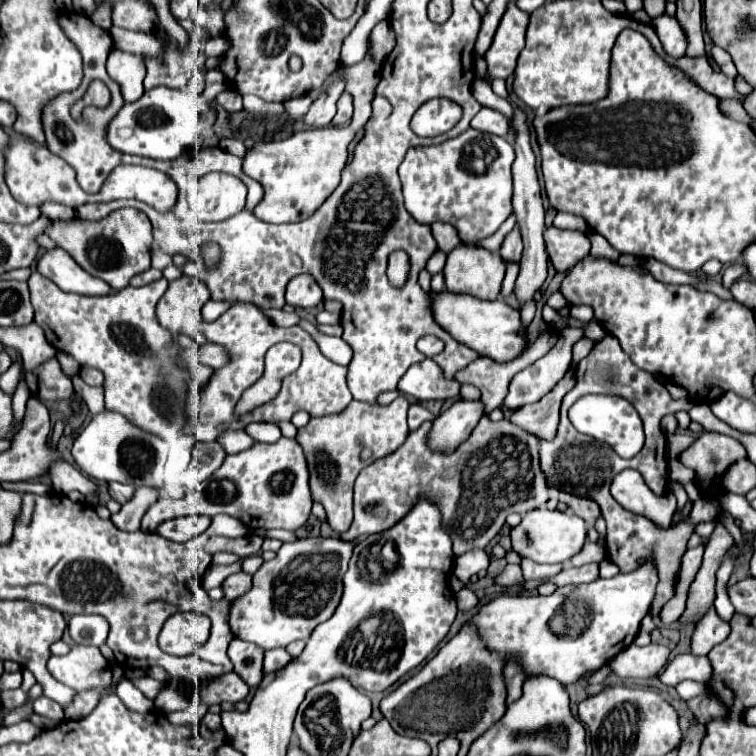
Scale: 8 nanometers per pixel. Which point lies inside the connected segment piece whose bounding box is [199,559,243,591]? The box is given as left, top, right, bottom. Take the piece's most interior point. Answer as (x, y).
(215, 576)

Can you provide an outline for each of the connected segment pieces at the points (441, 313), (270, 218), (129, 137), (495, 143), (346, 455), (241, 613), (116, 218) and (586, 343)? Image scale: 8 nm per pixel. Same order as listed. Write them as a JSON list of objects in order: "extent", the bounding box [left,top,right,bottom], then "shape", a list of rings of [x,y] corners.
[{"extent":[433,291,527,363],"shape":[[[449,291],[435,295],[433,297],[433,313],[437,323],[445,327],[457,341],[465,343],[479,355],[485,355],[497,363],[509,363],[517,359],[525,349],[527,349],[527,339],[525,339],[525,327],[519,315],[519,309],[509,307],[503,299],[497,301],[479,301],[473,299],[471,295],[453,295]]]},{"extent":[243,55,379,223],"shape":[[[367,55],[361,63],[345,69],[345,77],[345,91],[355,97],[355,115],[351,125],[333,129],[303,129],[283,141],[257,141],[247,151],[243,159],[243,171],[265,189],[263,199],[257,205],[257,219],[265,223],[299,223],[313,215],[337,189],[341,169],[347,163],[347,145],[353,141],[355,133],[369,121],[373,89],[379,79],[379,65],[373,63]]]},{"extent":[107,71,229,161],"shape":[[[209,71],[209,81],[203,95],[191,95],[187,91],[169,87],[157,87],[153,91],[145,91],[145,95],[139,101],[123,105],[119,115],[109,125],[107,141],[113,149],[121,153],[163,161],[177,159],[185,147],[199,143],[201,135],[213,129],[217,121],[213,101],[227,87],[229,83],[225,83],[225,75],[221,75],[219,71]]]},{"extent":[399,129,515,243],"shape":[[[467,129],[455,139],[449,139],[441,145],[431,147],[411,147],[405,155],[405,161],[399,167],[399,177],[403,183],[403,197],[407,211],[419,223],[451,223],[461,231],[463,243],[477,243],[489,235],[493,235],[505,219],[513,213],[513,179],[511,179],[511,165],[515,161],[513,147],[497,135]]]},{"extent":[297,395,409,533],"shape":[[[403,395],[389,405],[351,401],[345,411],[317,419],[313,417],[307,427],[299,429],[297,443],[301,443],[309,463],[313,501],[323,503],[327,521],[335,533],[347,531],[353,521],[353,483],[361,469],[371,465],[375,459],[393,453],[405,441],[407,409],[409,403]]]},{"extent":[229,537,355,649],"shape":[[[307,537],[299,539],[295,543],[283,543],[283,547],[277,551],[277,557],[273,561],[265,561],[261,569],[253,575],[253,587],[241,599],[235,599],[231,603],[229,611],[229,625],[235,637],[247,639],[263,649],[275,649],[275,647],[287,647],[289,643],[297,639],[309,639],[311,631],[327,621],[343,595],[343,575],[347,571],[347,563],[353,555],[355,543],[343,541],[343,539],[325,539],[325,537]]]},{"extent":[47,209,151,291],"shape":[[[117,209],[101,221],[53,221],[47,235],[87,273],[107,281],[117,291],[127,287],[137,273],[151,267],[151,221],[139,209]]]},{"extent":[573,337,595,363],"shape":[[[585,337],[585,339],[581,339],[581,341],[577,341],[575,343],[575,349],[573,349],[573,361],[575,363],[579,363],[589,351],[591,351],[591,347],[595,345],[595,341],[593,339],[589,339],[589,337]]]}]

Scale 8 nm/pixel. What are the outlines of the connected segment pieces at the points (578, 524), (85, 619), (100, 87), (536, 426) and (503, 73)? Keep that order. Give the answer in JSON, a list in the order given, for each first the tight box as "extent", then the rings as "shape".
[{"extent":[511,507,589,563],"shape":[[[541,507],[527,511],[523,515],[521,523],[511,529],[511,541],[513,541],[513,549],[521,557],[529,557],[537,563],[565,563],[583,549],[587,541],[587,527],[589,525],[571,511]]]},{"extent":[69,615,109,647],"shape":[[[73,615],[69,619],[69,635],[75,643],[93,643],[101,647],[107,639],[109,623],[101,615]]]},{"extent":[73,80,111,121],"shape":[[[94,80],[88,87],[85,97],[73,105],[73,119],[75,121],[81,121],[83,117],[83,109],[93,105],[93,107],[99,107],[99,109],[105,109],[111,100],[111,95],[108,87],[99,80]]]},{"extent":[509,369,575,441],"shape":[[[569,369],[567,375],[561,379],[561,383],[557,383],[557,387],[553,387],[553,391],[549,395],[545,395],[543,399],[539,399],[533,405],[525,405],[525,407],[513,411],[509,421],[513,425],[525,429],[527,433],[535,435],[537,439],[547,439],[547,441],[555,439],[561,401],[565,397],[565,393],[569,393],[573,387],[575,387],[575,369]]]},{"extent":[485,1,529,79],"shape":[[[511,1],[501,17],[491,49],[485,53],[489,79],[507,79],[515,73],[517,57],[525,47],[525,31],[529,25],[529,13],[521,11],[515,1]]]}]

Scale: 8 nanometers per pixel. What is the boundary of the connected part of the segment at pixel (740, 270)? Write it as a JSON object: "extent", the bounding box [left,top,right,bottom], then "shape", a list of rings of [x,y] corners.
{"extent":[723,263,747,287],"shape":[[[735,263],[735,265],[729,265],[725,271],[723,271],[723,285],[725,287],[729,287],[733,281],[737,281],[737,279],[741,279],[743,275],[747,275],[747,267],[745,267],[745,263]]]}

